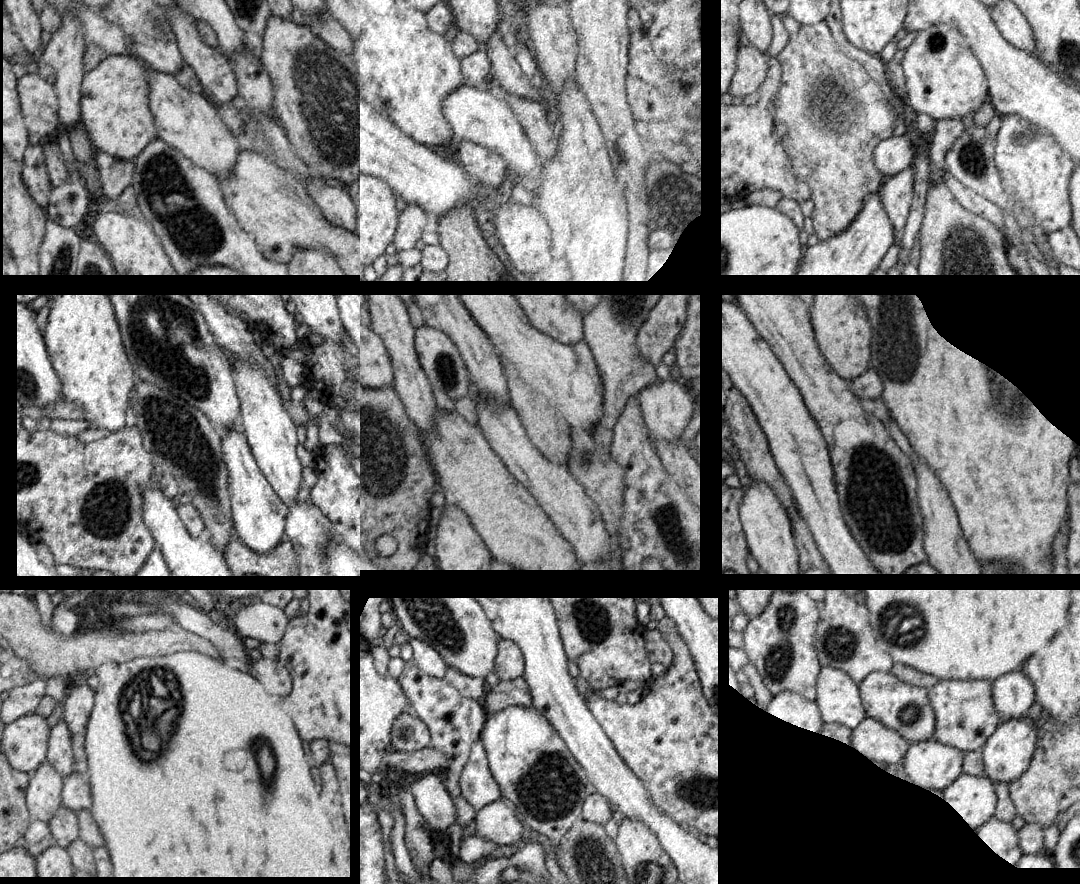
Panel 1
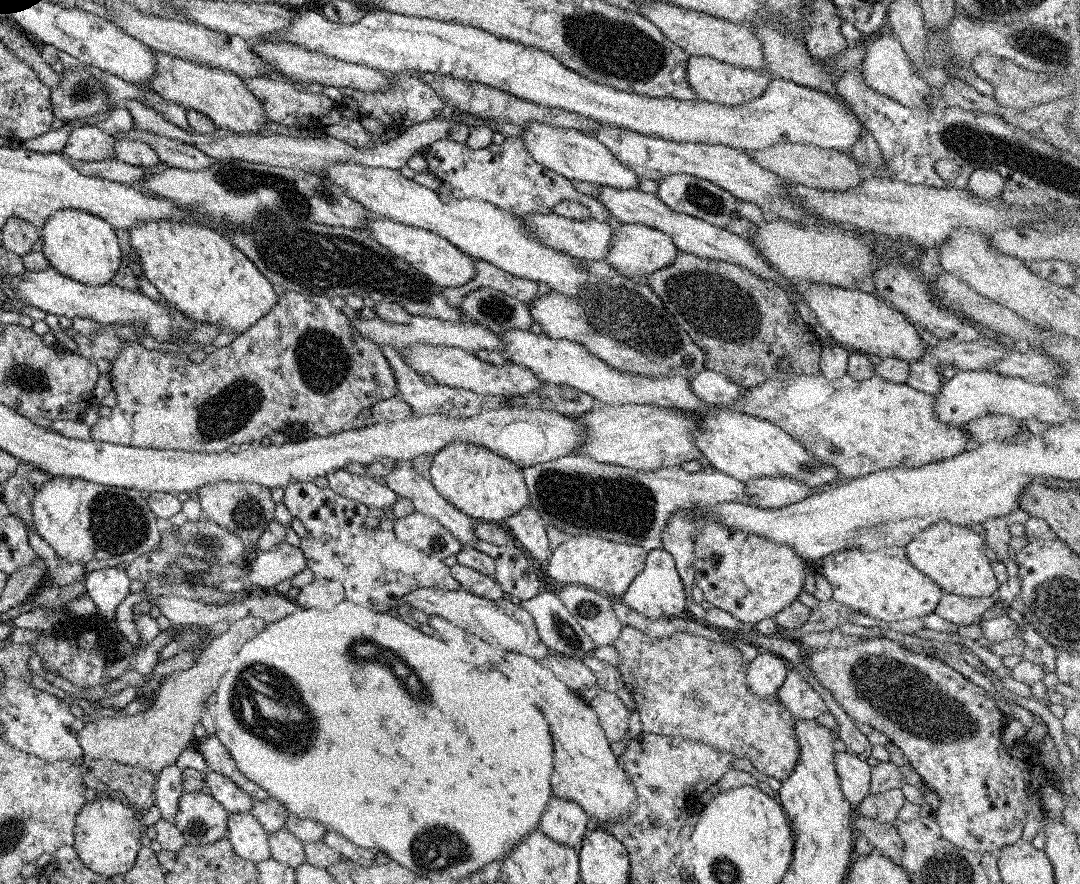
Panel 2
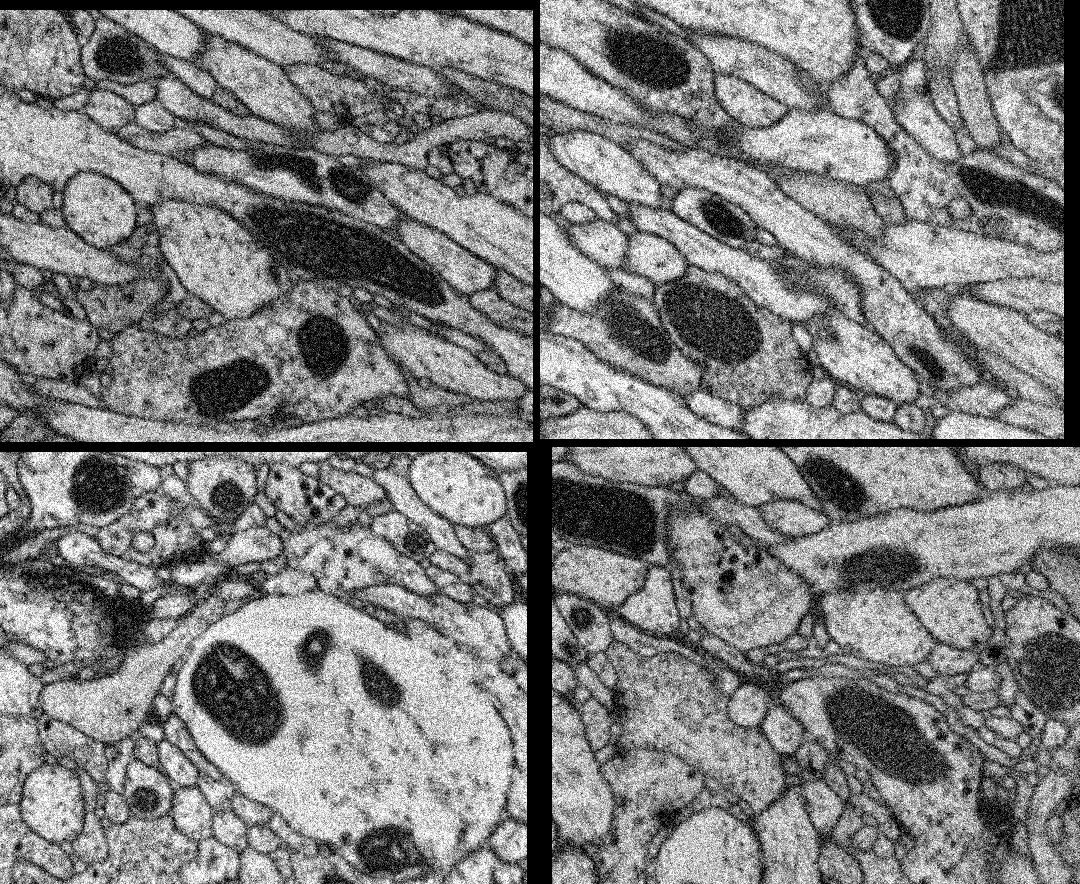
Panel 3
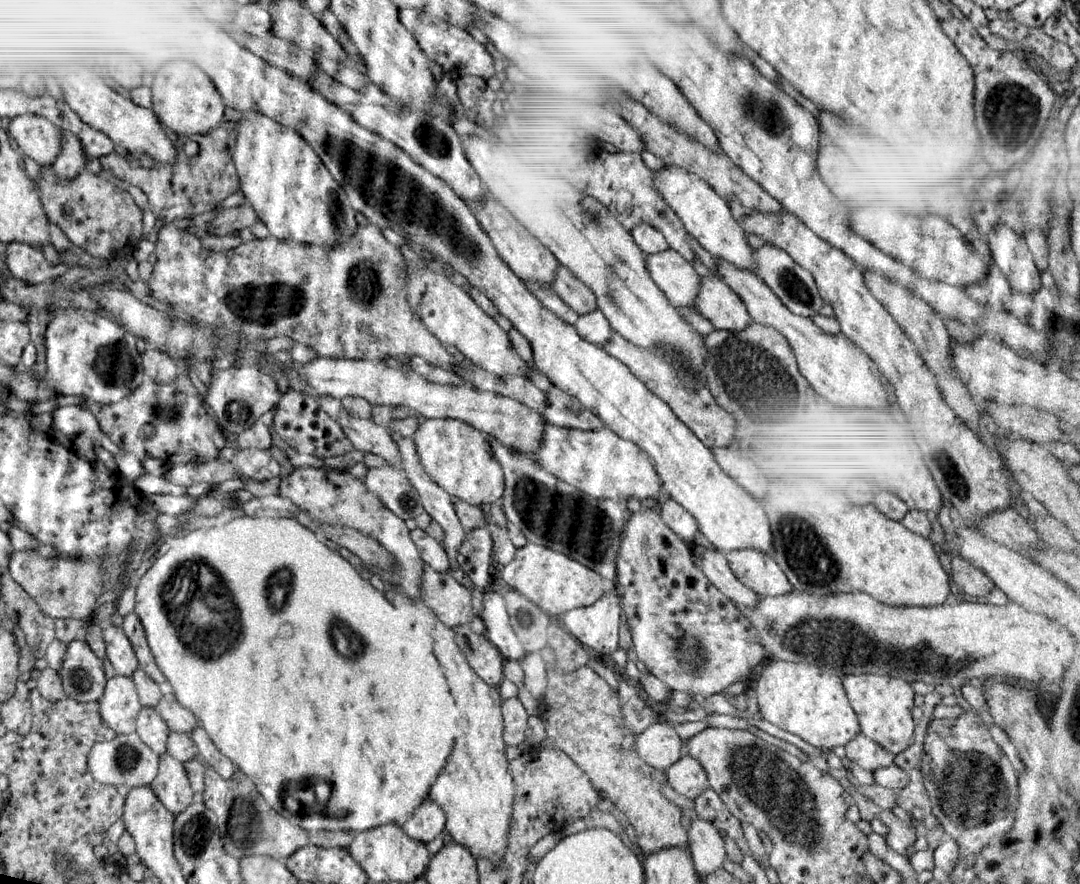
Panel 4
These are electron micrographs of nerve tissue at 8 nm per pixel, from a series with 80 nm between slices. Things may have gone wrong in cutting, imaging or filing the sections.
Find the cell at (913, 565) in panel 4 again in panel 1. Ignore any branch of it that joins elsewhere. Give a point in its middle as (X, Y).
(406, 72)

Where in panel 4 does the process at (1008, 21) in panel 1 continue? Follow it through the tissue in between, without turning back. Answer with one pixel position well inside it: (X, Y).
(760, 573)

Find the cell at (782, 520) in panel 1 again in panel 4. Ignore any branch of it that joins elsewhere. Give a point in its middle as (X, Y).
(704, 214)

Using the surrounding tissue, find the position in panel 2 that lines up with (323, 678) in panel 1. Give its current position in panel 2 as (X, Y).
(361, 557)

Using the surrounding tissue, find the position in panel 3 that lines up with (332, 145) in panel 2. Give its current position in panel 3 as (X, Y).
(356, 135)

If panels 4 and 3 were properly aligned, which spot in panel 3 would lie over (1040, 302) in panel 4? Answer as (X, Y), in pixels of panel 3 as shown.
(972, 176)

